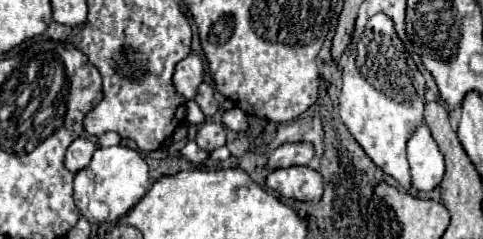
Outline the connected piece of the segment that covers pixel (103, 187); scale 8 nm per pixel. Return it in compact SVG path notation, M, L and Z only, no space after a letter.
M122 144L108 146L108 148L98 148L94 152L90 164L74 176L74 198L76 198L78 210L80 210L82 216L92 220L92 216L88 212L88 202L90 200L102 200L110 208L108 222L116 222L120 216L124 216L148 192L148 188L150 188L148 178L150 178L148 176L148 164L138 154L138 150L122 146Z

